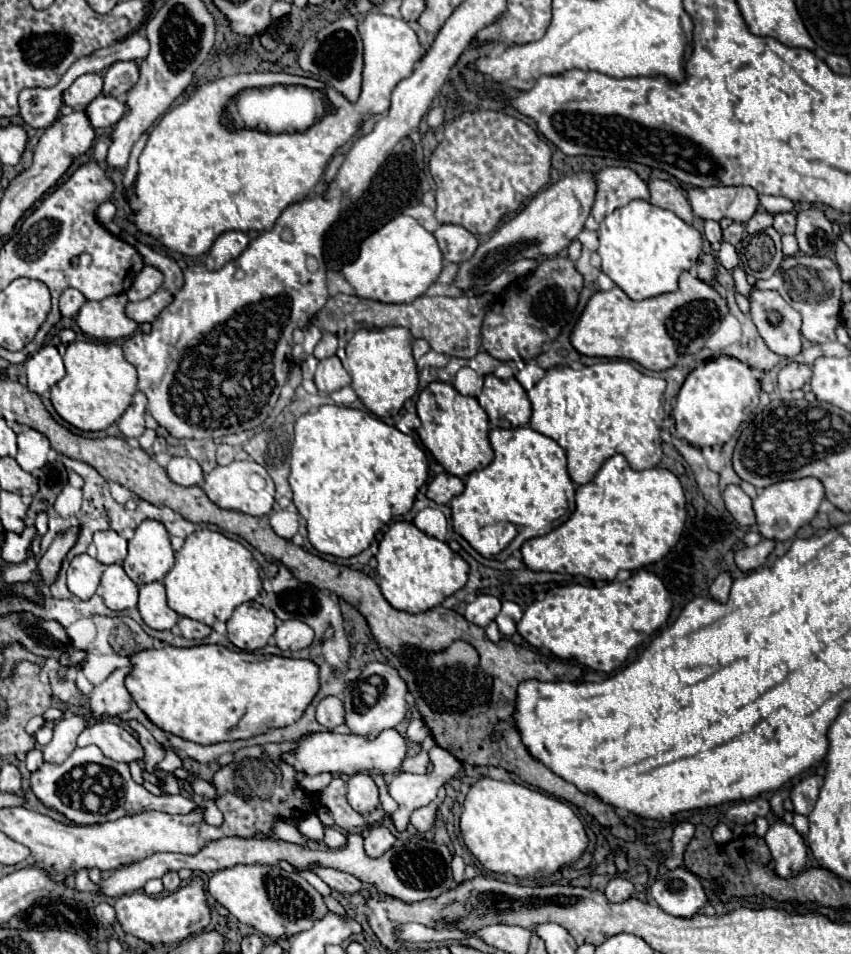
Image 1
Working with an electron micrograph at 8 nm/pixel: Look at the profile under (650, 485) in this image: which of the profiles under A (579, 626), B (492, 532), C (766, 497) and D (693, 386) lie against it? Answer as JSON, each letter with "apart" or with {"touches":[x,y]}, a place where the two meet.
{"A":{"touches":[602,581]},"B":{"touches":[555,527]},"C":"apart","D":"apart"}

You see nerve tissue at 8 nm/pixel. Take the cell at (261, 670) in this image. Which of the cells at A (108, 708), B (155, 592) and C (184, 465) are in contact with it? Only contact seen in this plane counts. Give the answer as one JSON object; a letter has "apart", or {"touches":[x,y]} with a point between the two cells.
{"A":{"touches":[126,686]},"B":"apart","C":"apart"}

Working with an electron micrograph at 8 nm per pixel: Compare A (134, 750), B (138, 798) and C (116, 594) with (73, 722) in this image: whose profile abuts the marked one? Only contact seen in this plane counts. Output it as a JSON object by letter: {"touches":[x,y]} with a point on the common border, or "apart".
{"A":{"touches":[79,733]},"B":{"touches":[63,761]},"C":"apart"}

